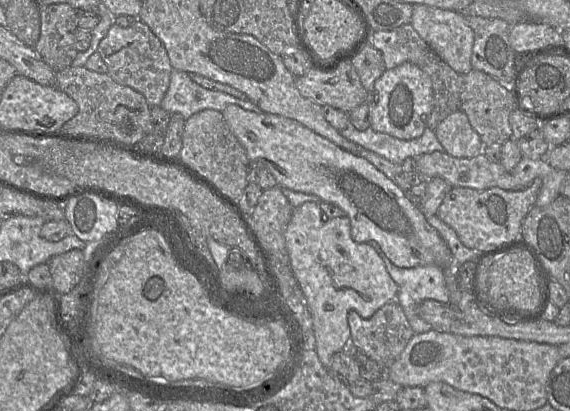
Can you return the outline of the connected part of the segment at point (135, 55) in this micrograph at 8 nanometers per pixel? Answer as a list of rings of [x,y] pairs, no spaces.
[[[137,19],[129,28],[113,24],[99,43],[97,52],[107,65],[107,74],[115,82],[141,93],[150,107],[161,104],[169,88],[172,67],[162,42],[145,23]]]

